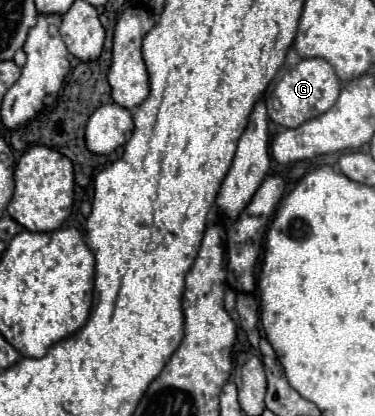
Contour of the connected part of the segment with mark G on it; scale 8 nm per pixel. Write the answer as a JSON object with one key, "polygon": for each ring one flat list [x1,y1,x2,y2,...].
{"polygon":[[324,58,300,60,274,84,270,96,266,98,268,118,284,128,298,128,306,120,324,114,336,102,338,94,340,94,340,80,334,68]]}

